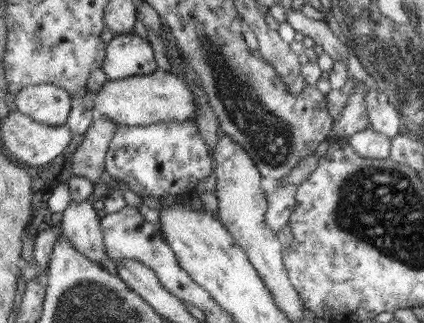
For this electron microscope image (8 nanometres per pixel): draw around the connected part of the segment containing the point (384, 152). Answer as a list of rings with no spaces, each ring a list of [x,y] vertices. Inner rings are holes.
[[[370,126],[355,132],[348,139],[356,154],[362,158],[389,159],[392,157],[391,138],[372,130]]]

